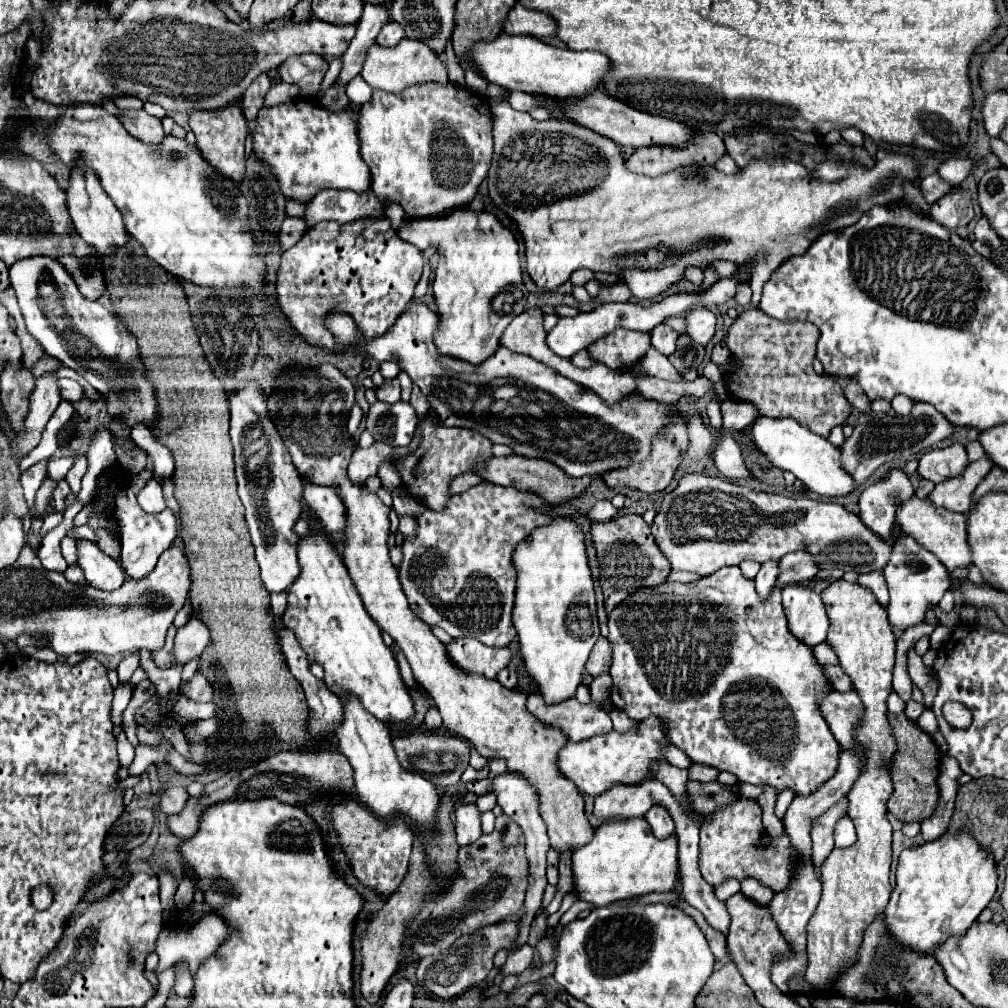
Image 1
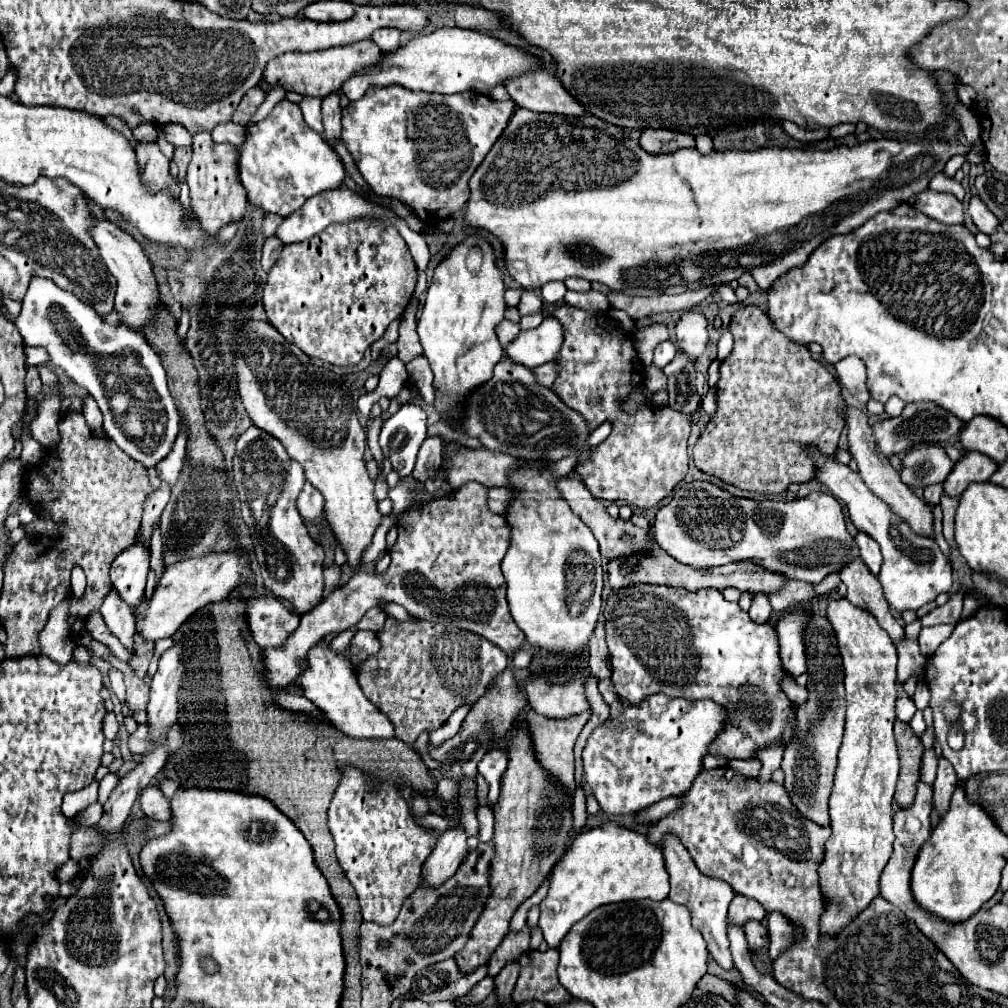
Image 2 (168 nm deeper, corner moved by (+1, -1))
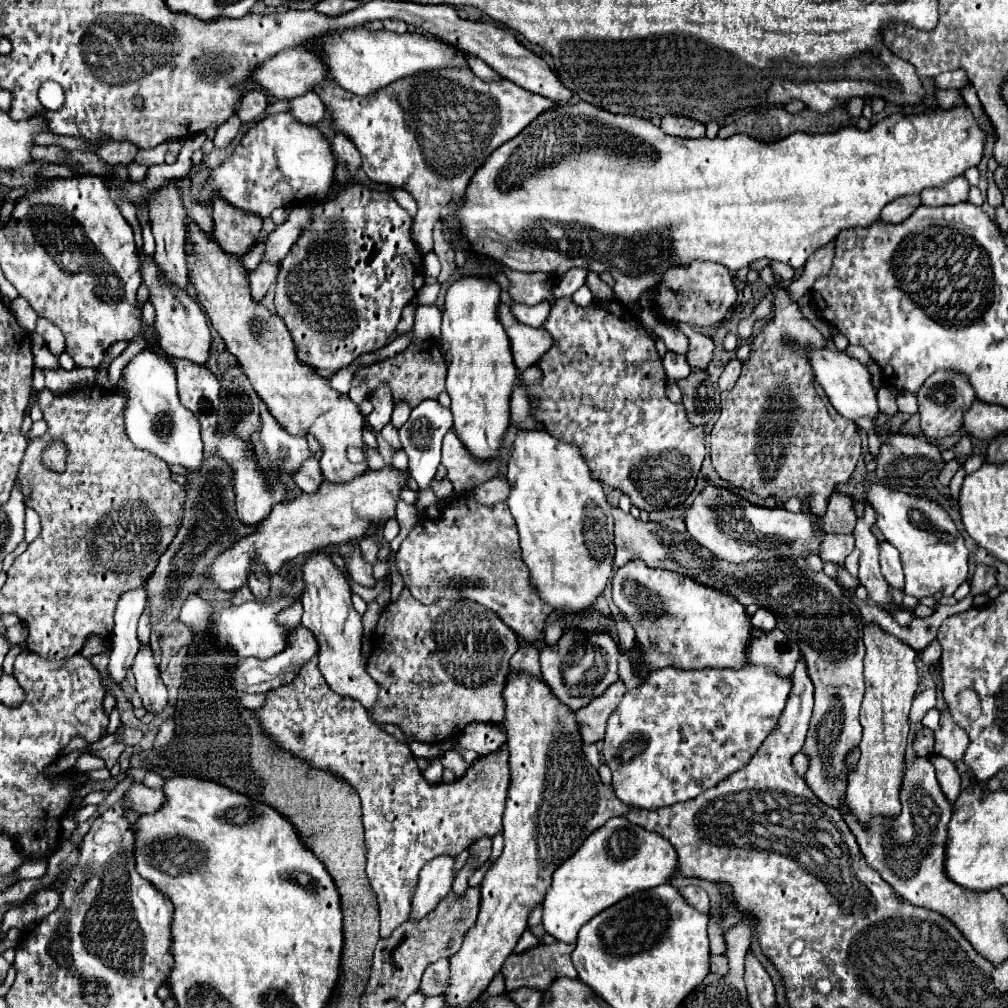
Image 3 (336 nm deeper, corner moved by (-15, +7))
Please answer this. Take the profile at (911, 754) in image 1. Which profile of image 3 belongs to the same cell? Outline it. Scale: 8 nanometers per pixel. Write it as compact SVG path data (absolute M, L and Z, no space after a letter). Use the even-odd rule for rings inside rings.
M920 729L914 737L914 751L916 755L924 755L928 757L932 751L934 751L934 735L930 729Z

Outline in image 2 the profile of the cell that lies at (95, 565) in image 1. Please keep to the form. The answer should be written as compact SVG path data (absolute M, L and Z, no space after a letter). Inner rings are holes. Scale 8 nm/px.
M110 589L110 593L104 597L100 613L108 625L108 629L122 641L126 649L132 649L132 637L136 633L134 627L134 617L128 605L116 597L116 589Z

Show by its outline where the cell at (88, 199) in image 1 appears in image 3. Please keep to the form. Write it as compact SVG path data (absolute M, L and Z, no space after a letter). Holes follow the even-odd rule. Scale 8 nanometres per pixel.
M138 253L140 257L140 269L142 269L142 281L148 285L150 289L150 301L156 307L156 331L160 335L160 347L164 349L164 353L168 353L174 359L188 359L196 365L206 365L208 357L210 357L210 329L208 329L208 321L206 315L202 313L202 309L194 303L194 299L178 289L176 285L166 285L164 281L160 281L154 257L148 257L144 253Z

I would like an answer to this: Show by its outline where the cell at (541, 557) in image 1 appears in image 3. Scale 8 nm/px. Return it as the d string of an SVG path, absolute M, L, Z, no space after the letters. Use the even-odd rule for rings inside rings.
M524 429L518 431L512 457L508 461L510 495L508 507L512 517L516 519L520 533L522 559L530 569L532 583L538 587L540 597L556 609L560 617L564 617L564 607L586 613L590 605L602 595L610 575L612 575L612 557L614 557L614 535L612 535L612 513L606 501L602 483L596 481L584 461L580 449L572 443L558 441L546 429Z

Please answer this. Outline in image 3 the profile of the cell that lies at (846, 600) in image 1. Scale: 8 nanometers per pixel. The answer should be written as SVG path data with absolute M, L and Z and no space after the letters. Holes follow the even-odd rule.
M876 625L864 629L864 677L866 693L860 709L860 721L864 727L860 741L860 761L852 777L848 779L846 805L858 817L868 821L874 815L896 817L900 813L900 783L904 775L904 749L908 739L908 713L912 707L914 691L918 687L916 673L916 651L904 645L898 637L884 633Z

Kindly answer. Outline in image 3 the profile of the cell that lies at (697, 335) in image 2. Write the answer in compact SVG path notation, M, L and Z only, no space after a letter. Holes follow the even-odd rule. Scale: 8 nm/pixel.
M698 335L698 337L688 337L688 341L690 341L690 345L688 345L686 361L688 361L690 369L692 371L706 371L712 361L712 353L714 353L712 339L706 335Z

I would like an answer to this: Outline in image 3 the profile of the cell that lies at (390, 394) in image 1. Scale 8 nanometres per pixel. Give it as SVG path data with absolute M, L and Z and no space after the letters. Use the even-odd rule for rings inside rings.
M396 405L394 407L394 413L392 413L392 425L396 427L396 429L400 429L406 421L408 421L408 417L410 417L410 407L408 405Z

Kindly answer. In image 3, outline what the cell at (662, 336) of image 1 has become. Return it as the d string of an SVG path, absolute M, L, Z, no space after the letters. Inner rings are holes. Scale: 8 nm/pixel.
M666 353L666 357L662 359L662 365L664 365L666 377L668 377L670 381L680 381L680 379L684 379L684 377L690 375L690 367L688 367L684 355Z

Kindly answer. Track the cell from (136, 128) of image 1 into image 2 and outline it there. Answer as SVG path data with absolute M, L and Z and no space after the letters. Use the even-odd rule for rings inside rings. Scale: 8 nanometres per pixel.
M136 141L136 157L140 163L140 169L144 173L144 181L152 191L172 185L172 193L180 193L178 181L172 181L168 175L168 163L170 159L162 155L160 147L156 141Z

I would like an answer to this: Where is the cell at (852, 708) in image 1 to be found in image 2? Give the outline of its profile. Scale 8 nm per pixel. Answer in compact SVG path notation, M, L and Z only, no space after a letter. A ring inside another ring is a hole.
M786 679L782 687L784 687L784 693L788 695L788 699L796 701L798 705L804 705L806 703L806 699L808 699L808 687L798 685L794 679Z

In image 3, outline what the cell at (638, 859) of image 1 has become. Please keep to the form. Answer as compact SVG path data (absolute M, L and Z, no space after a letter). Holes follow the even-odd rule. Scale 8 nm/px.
M612 817L552 875L552 885L542 901L542 925L558 941L574 943L580 927L600 911L636 891L670 883L676 863L676 851L664 837L632 825L624 817Z

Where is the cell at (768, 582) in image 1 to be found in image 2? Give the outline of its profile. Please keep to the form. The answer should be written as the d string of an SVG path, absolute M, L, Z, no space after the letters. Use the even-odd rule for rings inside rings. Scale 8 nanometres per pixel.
M756 593L752 597L752 607L748 611L748 615L752 617L752 621L758 621L758 623L764 623L768 621L772 613L772 605L770 605L770 595L768 593Z

